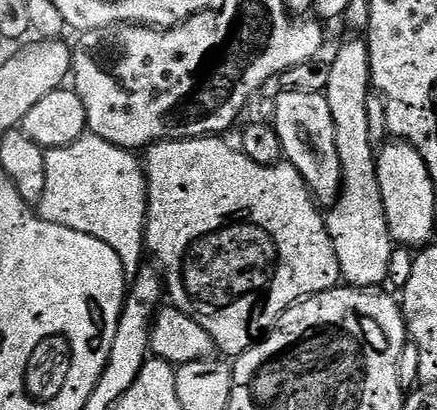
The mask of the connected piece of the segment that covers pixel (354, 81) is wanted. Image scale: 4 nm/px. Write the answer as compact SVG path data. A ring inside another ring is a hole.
M366 39L345 41L329 63L329 86L325 95L329 114L333 114L333 138L337 142L343 182L339 185L339 197L333 201L335 209L325 216L327 233L337 254L342 283L352 288L375 290L388 283L393 241L381 198L377 154L370 144L368 101L373 89L367 66Z

